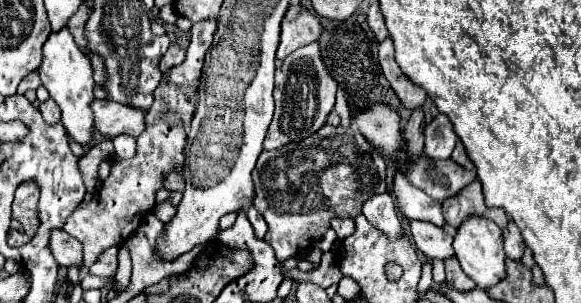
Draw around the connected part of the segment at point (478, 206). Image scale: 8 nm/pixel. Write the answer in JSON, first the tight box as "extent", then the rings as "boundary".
{"extent":[442,179,508,227],"boundary":[[[474,179],[460,193],[448,197],[442,203],[442,215],[444,215],[446,223],[452,225],[452,227],[458,227],[460,221],[466,215],[482,215],[482,217],[488,217],[488,219],[496,221],[496,225],[500,225],[500,227],[504,227],[508,223],[508,217],[506,217],[504,209],[500,209],[500,207],[492,207],[492,209],[486,207],[484,195],[482,195],[482,185],[480,185],[478,179]]]}

